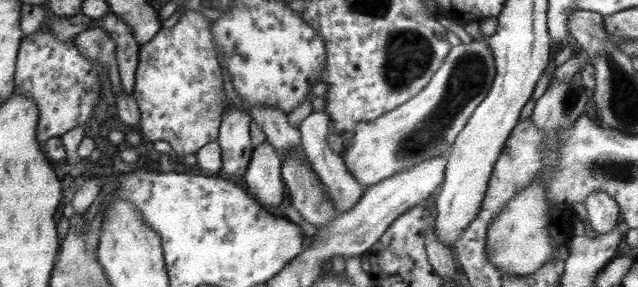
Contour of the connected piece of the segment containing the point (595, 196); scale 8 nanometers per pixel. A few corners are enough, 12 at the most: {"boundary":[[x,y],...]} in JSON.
{"boundary":[[604,190],[584,200],[587,224],[599,234],[618,225],[619,207]]}

